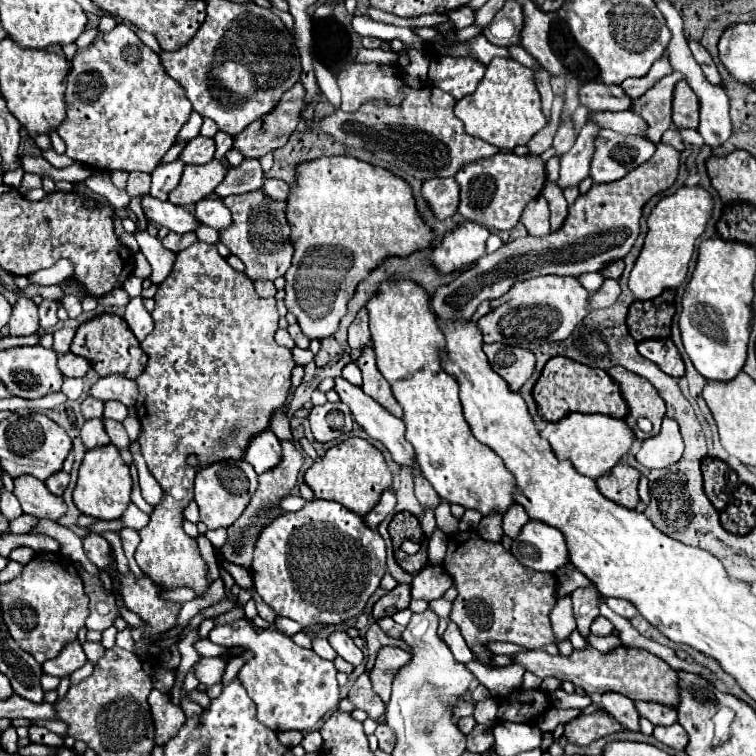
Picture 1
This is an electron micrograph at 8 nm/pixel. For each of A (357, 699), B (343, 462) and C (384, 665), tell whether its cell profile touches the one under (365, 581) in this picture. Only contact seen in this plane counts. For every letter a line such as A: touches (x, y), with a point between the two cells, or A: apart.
A: apart
B: touches (340, 504)
C: apart

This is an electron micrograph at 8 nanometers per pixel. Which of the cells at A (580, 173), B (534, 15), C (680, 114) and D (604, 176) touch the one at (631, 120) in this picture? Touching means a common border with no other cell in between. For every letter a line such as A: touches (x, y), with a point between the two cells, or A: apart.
A: touches (595, 124)
B: apart
C: apart
D: touches (625, 134)

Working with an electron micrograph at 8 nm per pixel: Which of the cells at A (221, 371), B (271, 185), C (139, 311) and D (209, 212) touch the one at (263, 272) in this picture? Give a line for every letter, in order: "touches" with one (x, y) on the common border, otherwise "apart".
A: touches (248, 277)
B: touches (271, 198)
C: apart
D: touches (230, 214)

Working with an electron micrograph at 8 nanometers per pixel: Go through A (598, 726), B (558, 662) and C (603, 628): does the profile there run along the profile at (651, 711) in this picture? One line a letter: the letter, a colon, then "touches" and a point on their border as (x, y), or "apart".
A: apart
B: touches (656, 702)
C: apart

